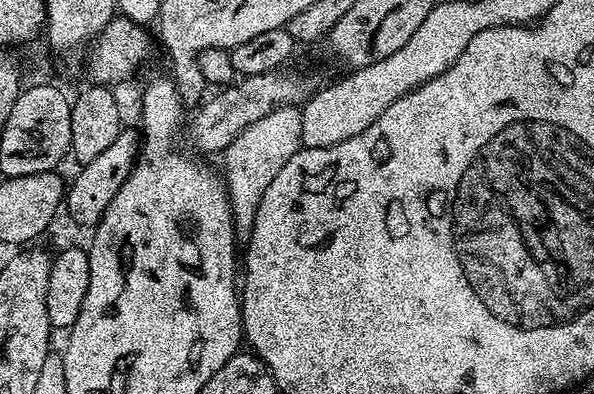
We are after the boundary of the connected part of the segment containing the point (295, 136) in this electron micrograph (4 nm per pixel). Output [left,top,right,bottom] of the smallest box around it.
[224,106,302,242]

